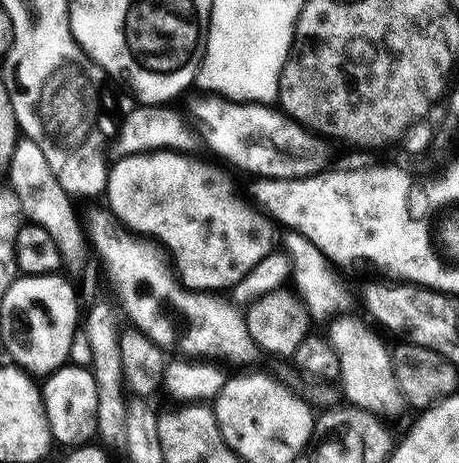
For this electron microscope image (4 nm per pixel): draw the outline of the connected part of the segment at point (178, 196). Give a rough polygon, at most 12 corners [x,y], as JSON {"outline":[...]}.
{"outline":[[114,159],[104,199],[185,287],[233,289],[276,227],[225,166]]}

